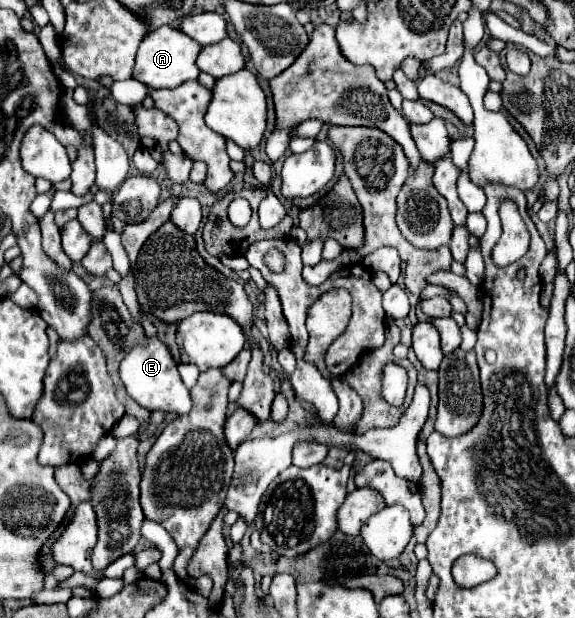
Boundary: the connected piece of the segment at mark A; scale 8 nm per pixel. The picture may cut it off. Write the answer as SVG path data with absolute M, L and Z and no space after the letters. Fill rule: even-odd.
M159 27L153 33L147 33L139 45L137 61L133 69L133 77L151 89L175 89L185 81L197 81L201 69L197 67L197 55L203 49L201 43L195 43L181 29L175 27Z

